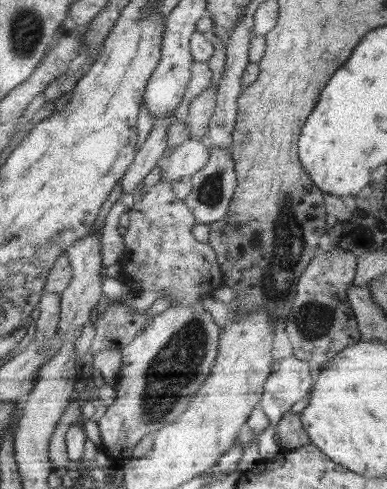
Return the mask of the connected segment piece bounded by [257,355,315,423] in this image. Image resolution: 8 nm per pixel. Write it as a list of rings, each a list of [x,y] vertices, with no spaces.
[[[294,355],[284,357],[278,371],[270,373],[264,385],[262,399],[257,408],[262,408],[272,423],[278,422],[294,404],[306,399],[313,387],[315,370]]]

